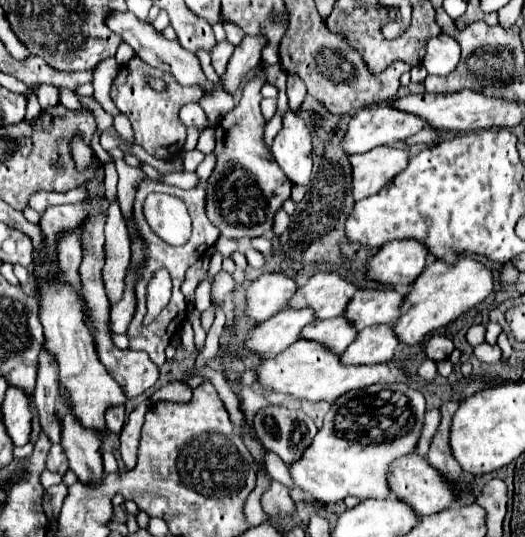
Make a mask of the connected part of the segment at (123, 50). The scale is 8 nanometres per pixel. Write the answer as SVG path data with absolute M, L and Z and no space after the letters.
M122 42L117 49L115 59L120 65L125 65L135 56L134 50L125 42Z

